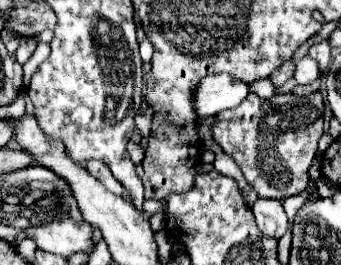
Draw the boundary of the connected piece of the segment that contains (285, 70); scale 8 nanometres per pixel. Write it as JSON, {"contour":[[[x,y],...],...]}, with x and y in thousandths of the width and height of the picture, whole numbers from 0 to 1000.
{"contour":[[[839,230],[833,245],[821,245],[821,253],[792,283],[792,306],[804,313],[809,336],[821,336],[821,328],[856,291],[856,275],[862,275],[862,238],[856,238],[856,230]]]}

